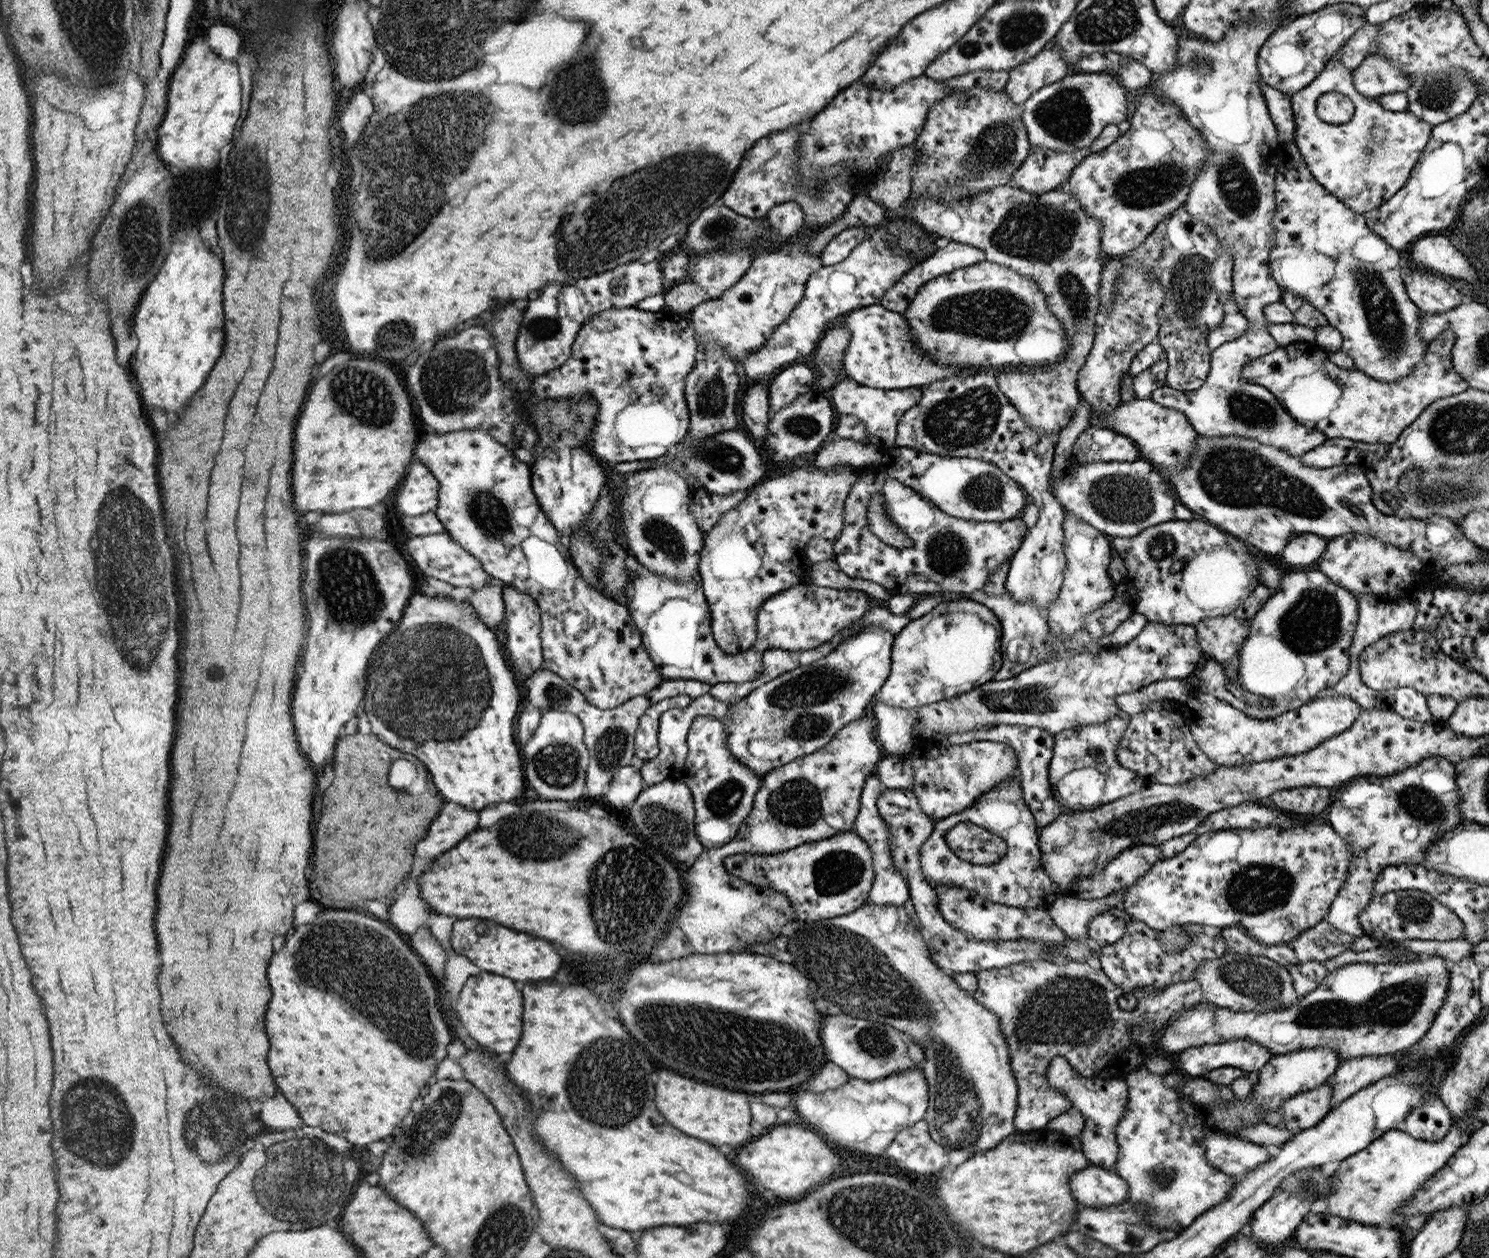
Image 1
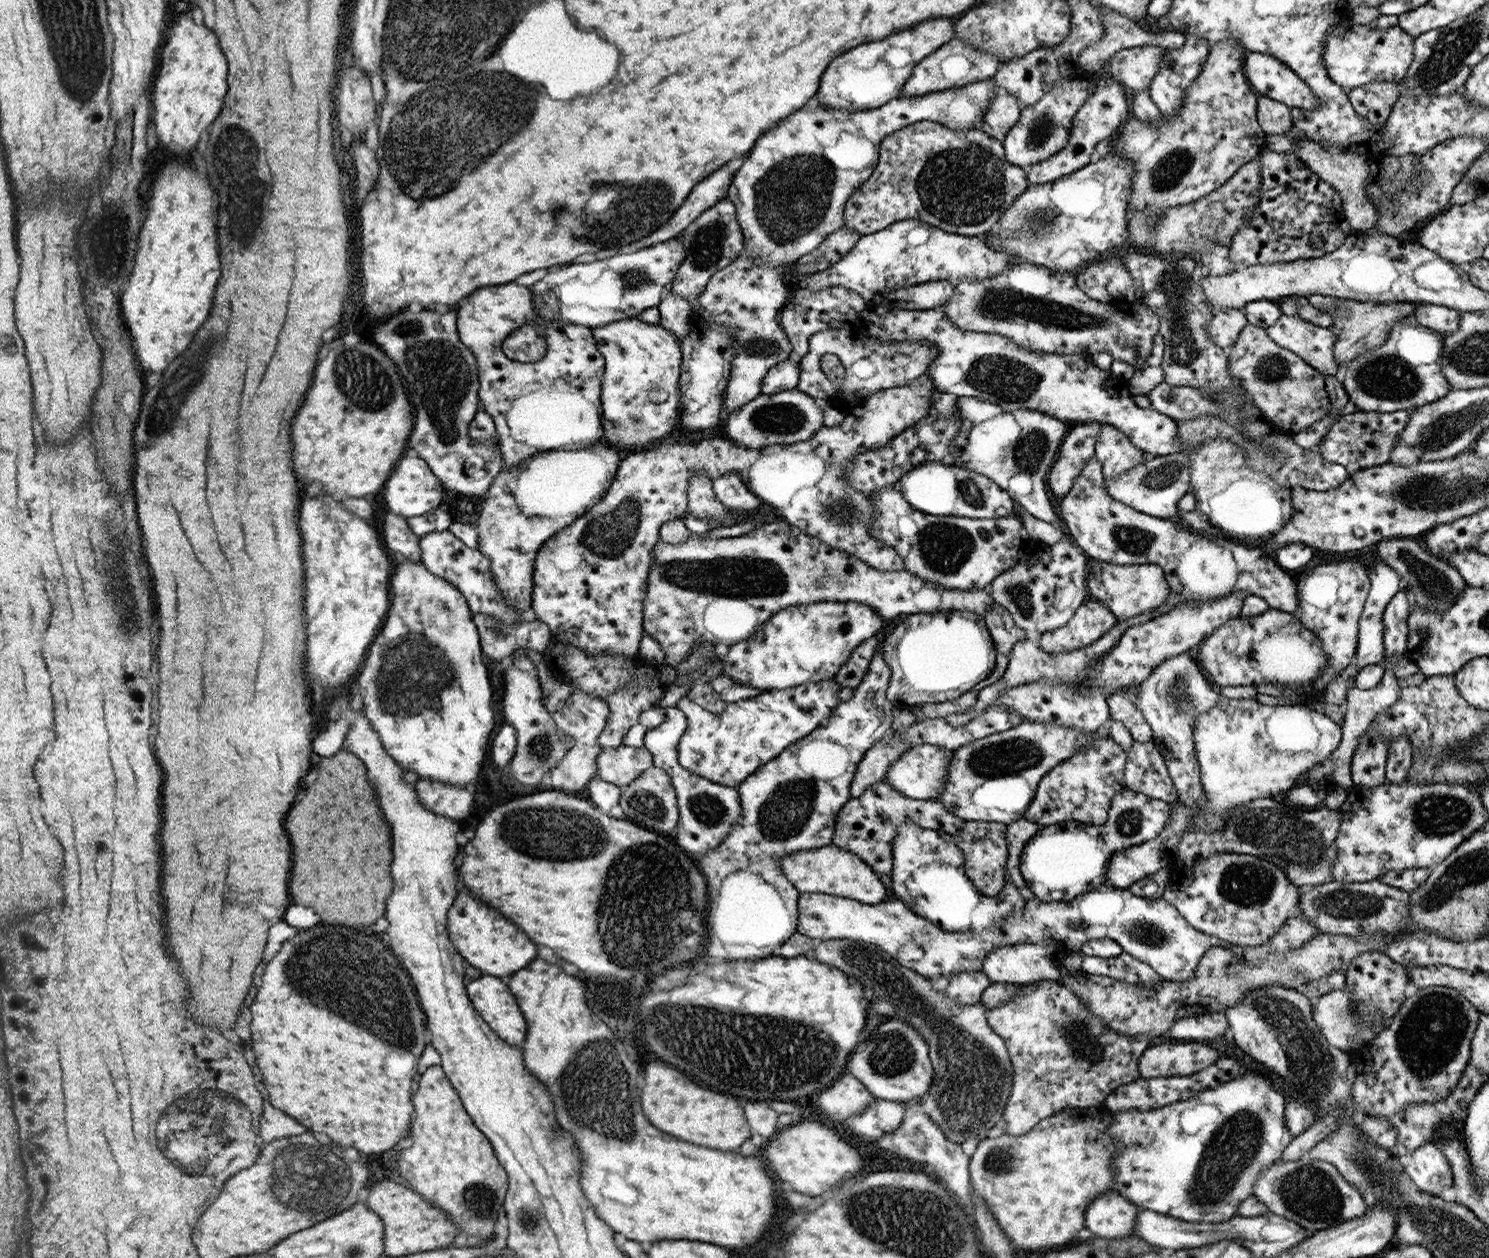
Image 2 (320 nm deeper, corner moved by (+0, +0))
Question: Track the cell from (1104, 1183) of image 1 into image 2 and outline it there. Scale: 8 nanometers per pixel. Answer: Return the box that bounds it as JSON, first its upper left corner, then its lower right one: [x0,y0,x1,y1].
[1086,1192,1140,1238]

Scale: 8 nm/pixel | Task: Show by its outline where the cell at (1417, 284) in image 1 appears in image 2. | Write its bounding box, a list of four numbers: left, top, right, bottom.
[1412,303,1461,336]

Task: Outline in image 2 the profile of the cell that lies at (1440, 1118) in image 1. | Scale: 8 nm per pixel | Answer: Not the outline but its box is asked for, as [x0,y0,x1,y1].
[1404,1142,1453,1197]

